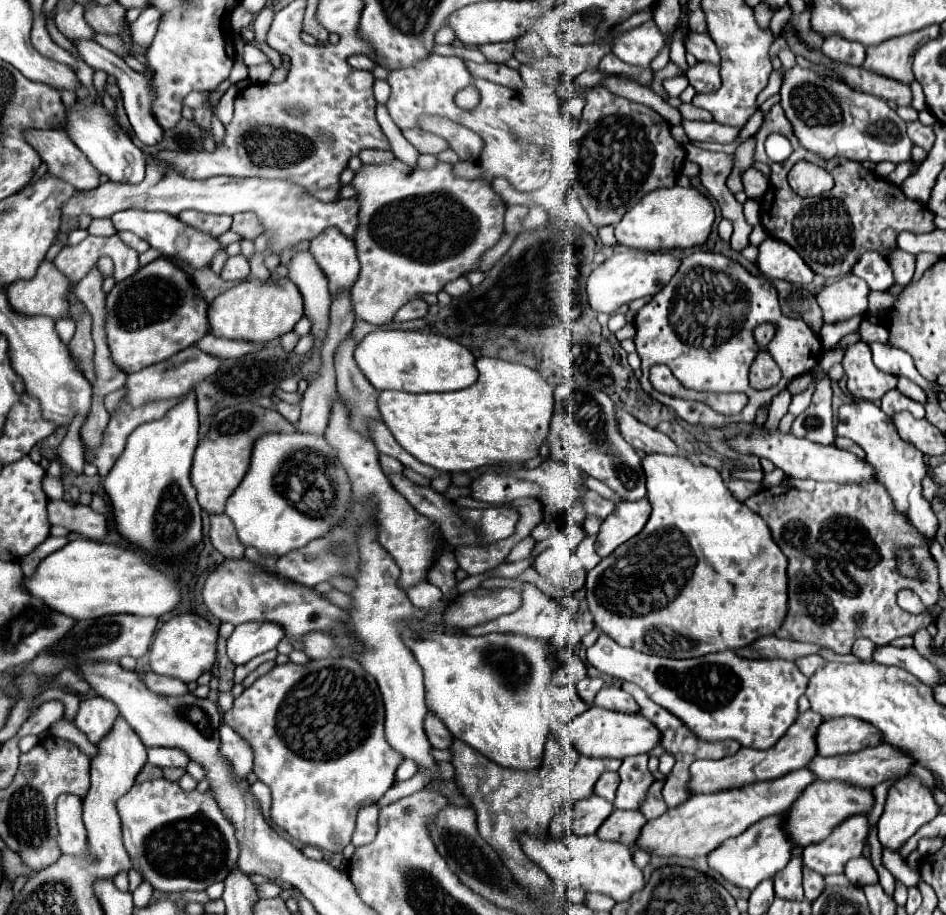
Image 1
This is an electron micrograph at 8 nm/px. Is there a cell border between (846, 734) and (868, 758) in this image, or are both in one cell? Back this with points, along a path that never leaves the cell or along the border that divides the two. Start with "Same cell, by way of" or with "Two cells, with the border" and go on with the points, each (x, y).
Two cells, with the border (817, 754), (823, 757), (834, 757), (857, 753), (857, 751), (862, 751), (869, 747), (876, 747), (881, 742)

